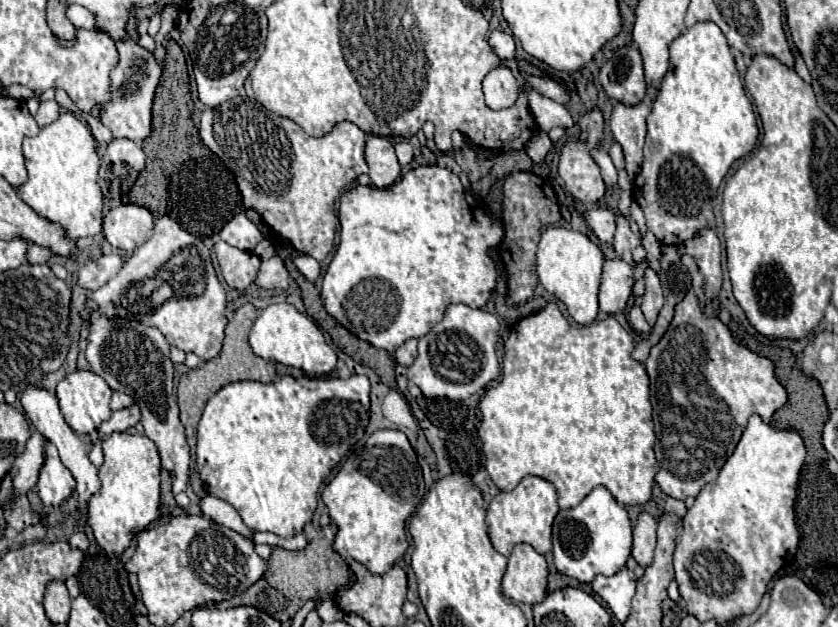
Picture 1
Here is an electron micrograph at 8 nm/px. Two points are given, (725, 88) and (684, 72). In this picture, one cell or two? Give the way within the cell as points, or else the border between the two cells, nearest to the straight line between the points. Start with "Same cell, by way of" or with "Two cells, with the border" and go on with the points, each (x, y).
Same cell, by way of (716, 92), (696, 84)

